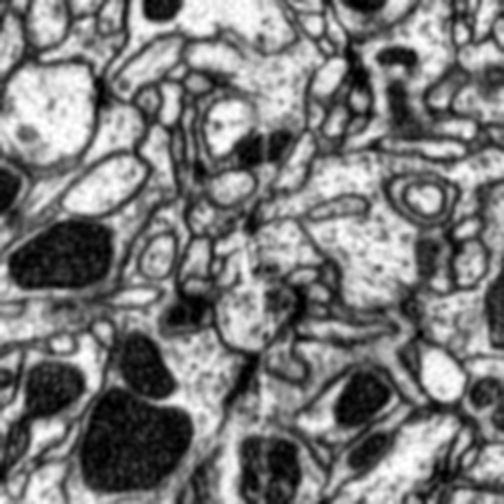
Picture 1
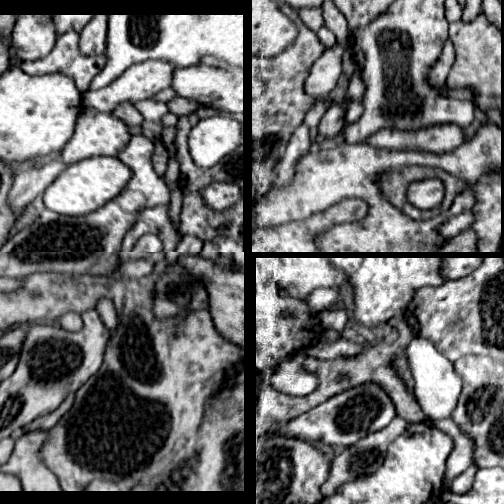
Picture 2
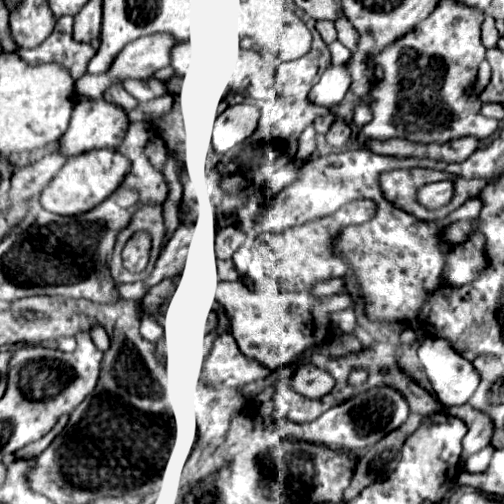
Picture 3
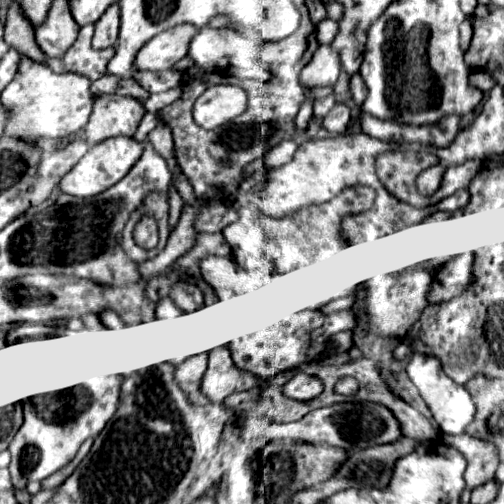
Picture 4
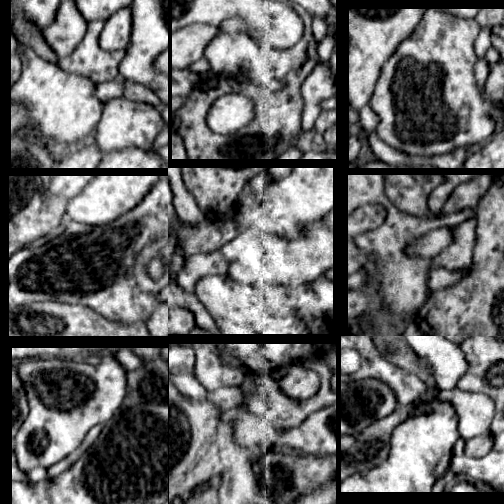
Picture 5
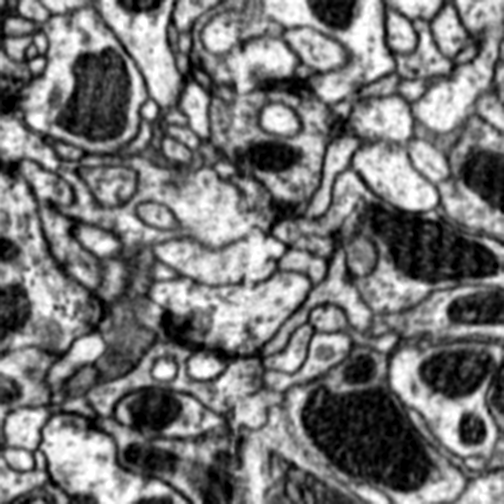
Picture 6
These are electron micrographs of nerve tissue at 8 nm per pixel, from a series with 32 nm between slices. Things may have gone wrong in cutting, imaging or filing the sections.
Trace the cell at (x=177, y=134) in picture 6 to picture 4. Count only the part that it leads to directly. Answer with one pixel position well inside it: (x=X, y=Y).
(x=323, y=106)

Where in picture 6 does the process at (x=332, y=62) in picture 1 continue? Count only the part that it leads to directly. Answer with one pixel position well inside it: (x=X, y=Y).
(x=194, y=105)

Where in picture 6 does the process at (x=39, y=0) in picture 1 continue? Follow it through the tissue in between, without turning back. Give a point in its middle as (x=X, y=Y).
(x=446, y=30)

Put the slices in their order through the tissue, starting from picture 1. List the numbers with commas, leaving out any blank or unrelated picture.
1, 2, 3, 4, 5, 6

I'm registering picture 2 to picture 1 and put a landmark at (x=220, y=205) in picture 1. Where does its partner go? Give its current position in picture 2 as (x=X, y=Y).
(x=208, y=213)

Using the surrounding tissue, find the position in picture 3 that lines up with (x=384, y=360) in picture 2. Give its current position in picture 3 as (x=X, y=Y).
(x=398, y=360)

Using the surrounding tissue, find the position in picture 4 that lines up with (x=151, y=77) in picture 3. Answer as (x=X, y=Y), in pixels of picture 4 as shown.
(x=166, y=70)

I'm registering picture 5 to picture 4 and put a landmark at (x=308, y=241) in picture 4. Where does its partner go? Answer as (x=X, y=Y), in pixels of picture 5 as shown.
(x=304, y=251)

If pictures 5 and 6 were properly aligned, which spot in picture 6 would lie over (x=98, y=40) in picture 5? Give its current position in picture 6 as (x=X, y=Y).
(x=416, y=39)

